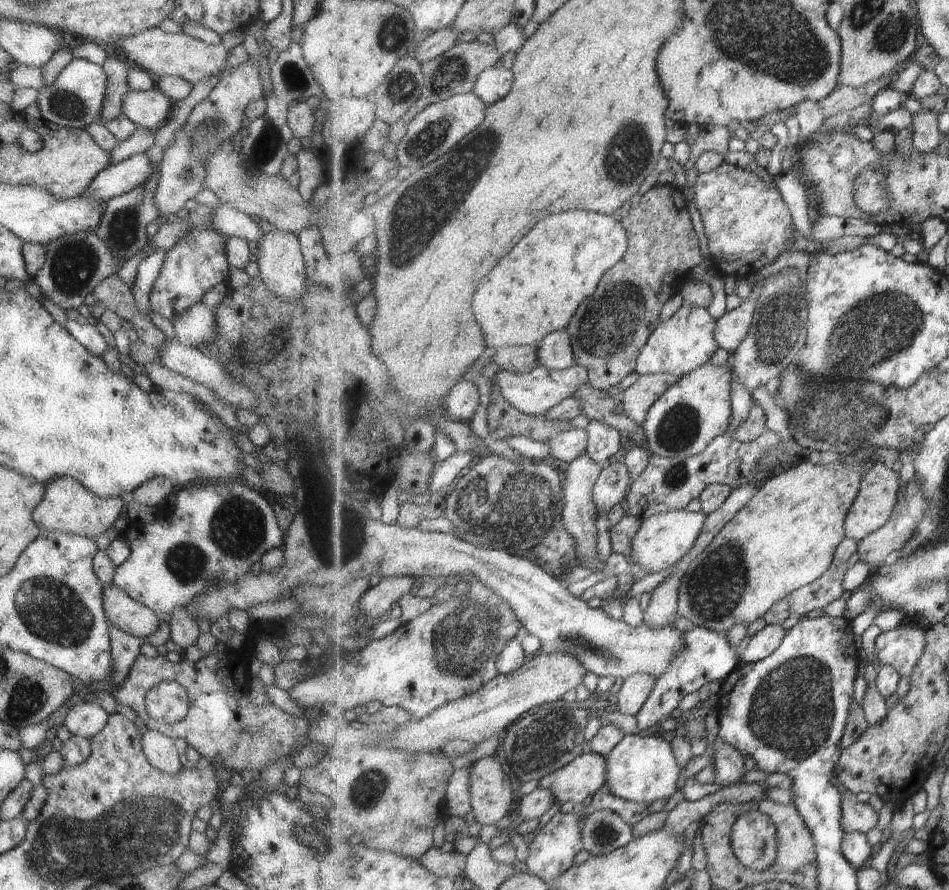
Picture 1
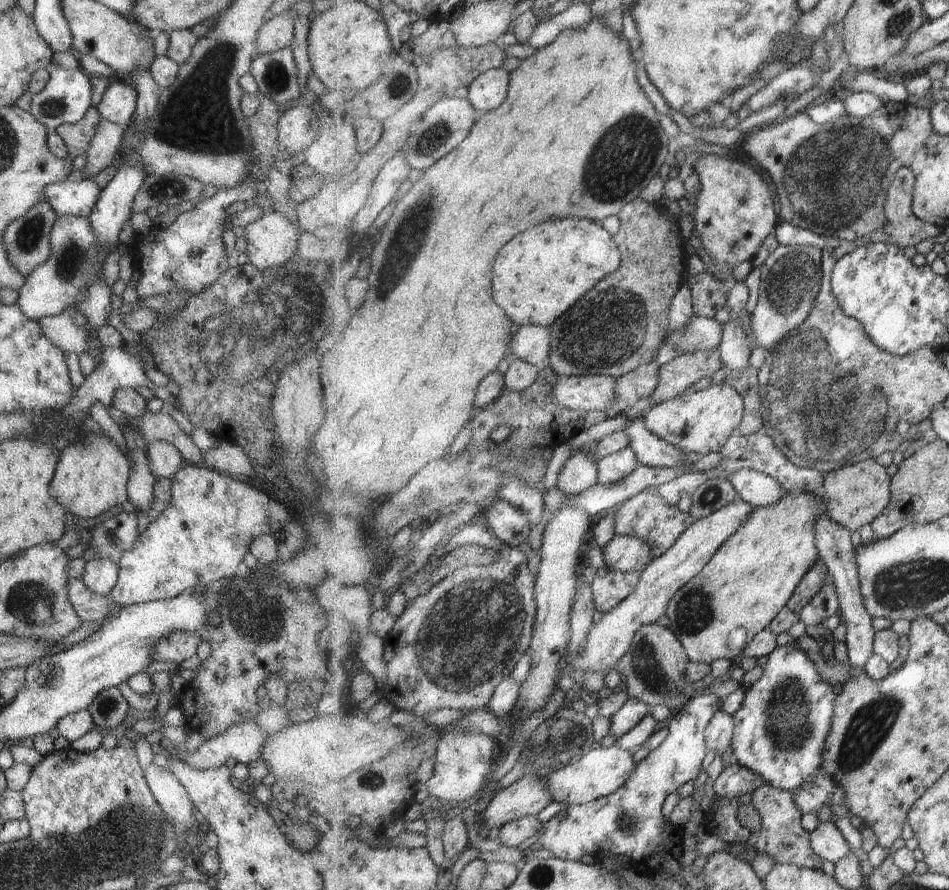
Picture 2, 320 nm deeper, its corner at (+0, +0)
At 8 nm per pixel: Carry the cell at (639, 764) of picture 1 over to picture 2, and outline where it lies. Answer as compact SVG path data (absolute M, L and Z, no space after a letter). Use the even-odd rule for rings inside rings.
M609 741L601 747L591 749L581 760L574 765L564 766L557 772L551 773L545 780L547 788L555 802L572 807L573 805L587 804L588 802L609 796L633 776L635 760L633 752L621 748L615 741Z

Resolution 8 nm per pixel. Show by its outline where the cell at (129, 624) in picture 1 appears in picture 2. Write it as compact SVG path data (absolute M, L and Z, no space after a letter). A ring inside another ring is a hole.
M79 579L66 580L66 597L81 623L100 620L107 612L107 598L93 594Z

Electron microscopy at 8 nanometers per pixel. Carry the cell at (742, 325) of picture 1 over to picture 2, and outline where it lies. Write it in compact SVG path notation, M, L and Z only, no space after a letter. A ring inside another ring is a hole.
M707 317L693 318L682 331L669 330L668 336L657 350L657 363L670 363L685 353L716 349L722 343L724 325Z

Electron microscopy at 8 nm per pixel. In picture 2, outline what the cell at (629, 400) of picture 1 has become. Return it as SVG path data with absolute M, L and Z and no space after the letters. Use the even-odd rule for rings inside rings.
M719 347L716 349L685 353L670 363L660 366L660 381L651 399L657 403L683 395L687 388L703 378L713 378L723 367Z

